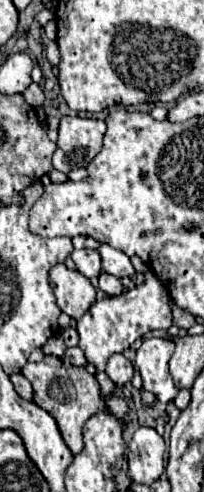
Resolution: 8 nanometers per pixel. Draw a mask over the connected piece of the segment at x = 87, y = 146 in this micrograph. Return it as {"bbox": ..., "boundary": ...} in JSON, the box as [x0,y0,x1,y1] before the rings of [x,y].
{"bbox":[53,116,107,174],"boundary":[[[63,116],[57,150],[53,154],[53,168],[69,174],[73,168],[87,166],[99,154],[105,130],[107,126],[103,120]]]}

